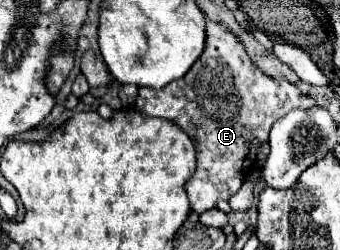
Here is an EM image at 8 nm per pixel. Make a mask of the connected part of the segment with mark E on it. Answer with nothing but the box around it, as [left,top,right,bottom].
[134,17,316,215]

